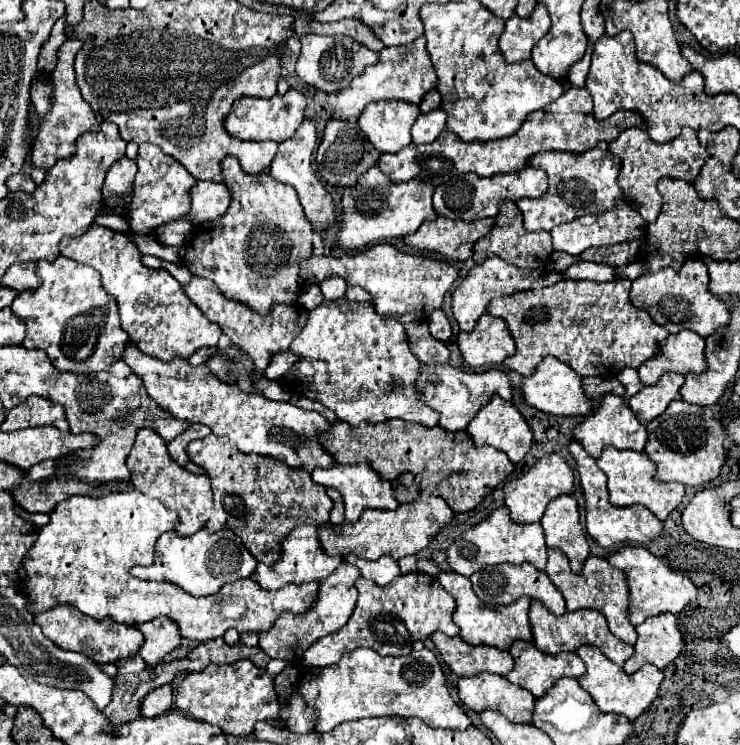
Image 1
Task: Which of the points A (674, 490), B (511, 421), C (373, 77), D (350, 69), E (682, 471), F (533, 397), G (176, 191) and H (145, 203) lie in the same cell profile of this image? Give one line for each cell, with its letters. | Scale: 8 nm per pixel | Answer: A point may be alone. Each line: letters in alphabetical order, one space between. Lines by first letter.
A
B
C
D
E
F
G H

